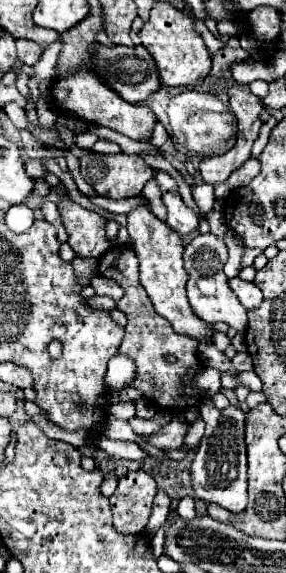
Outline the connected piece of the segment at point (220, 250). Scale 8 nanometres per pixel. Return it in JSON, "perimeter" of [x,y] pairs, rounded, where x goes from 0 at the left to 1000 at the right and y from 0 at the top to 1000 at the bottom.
{"perimeter":[[[689,408],[640,440],[647,471],[661,475],[654,492],[654,517],[661,531],[675,534],[682,548],[717,558],[724,565],[787,562],[815,569],[836,583],[857,583],[864,572],[864,541],[836,531],[822,510],[801,503],[801,485],[780,475],[780,464],[794,457],[794,429],[780,419],[752,415],[745,408]]]}

